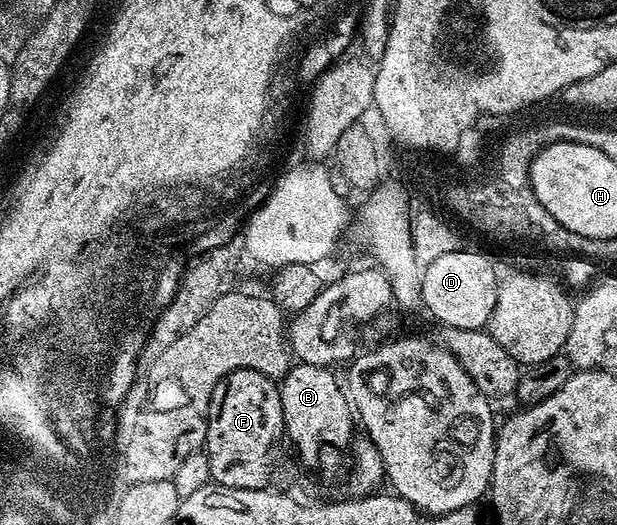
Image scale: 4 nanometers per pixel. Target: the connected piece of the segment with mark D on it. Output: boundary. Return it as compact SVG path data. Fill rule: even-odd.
M458 249L443 253L443 257L424 264L421 271L421 307L429 310L442 323L442 328L480 331L494 309L498 282L499 274L483 252Z

